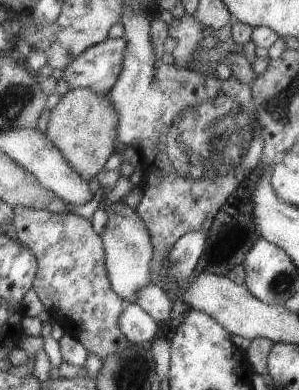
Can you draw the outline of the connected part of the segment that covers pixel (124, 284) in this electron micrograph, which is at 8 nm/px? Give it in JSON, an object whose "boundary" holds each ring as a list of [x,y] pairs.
{"boundary":[[[124,199],[106,208],[106,212],[109,216],[108,224],[106,225],[106,231],[104,235],[100,235],[103,240],[105,248],[105,263],[108,271],[109,281],[112,290],[124,301],[130,304],[136,304],[139,292],[145,289],[145,286],[152,284],[151,279],[151,264],[152,259],[155,257],[154,247],[151,243],[150,235],[141,221],[138,214],[134,209],[130,209],[125,203]]]}

